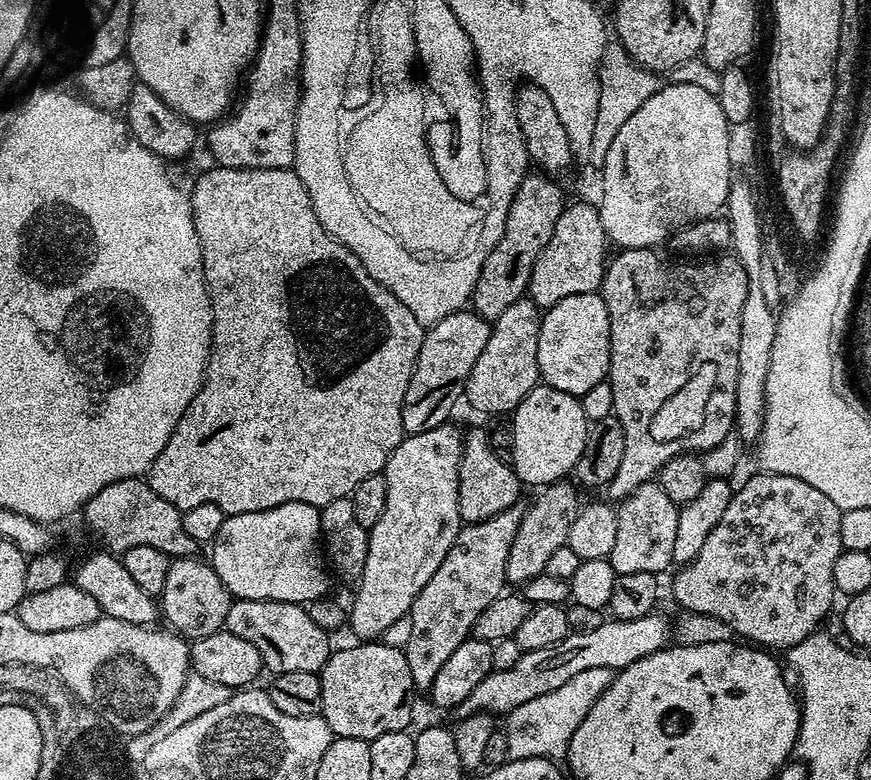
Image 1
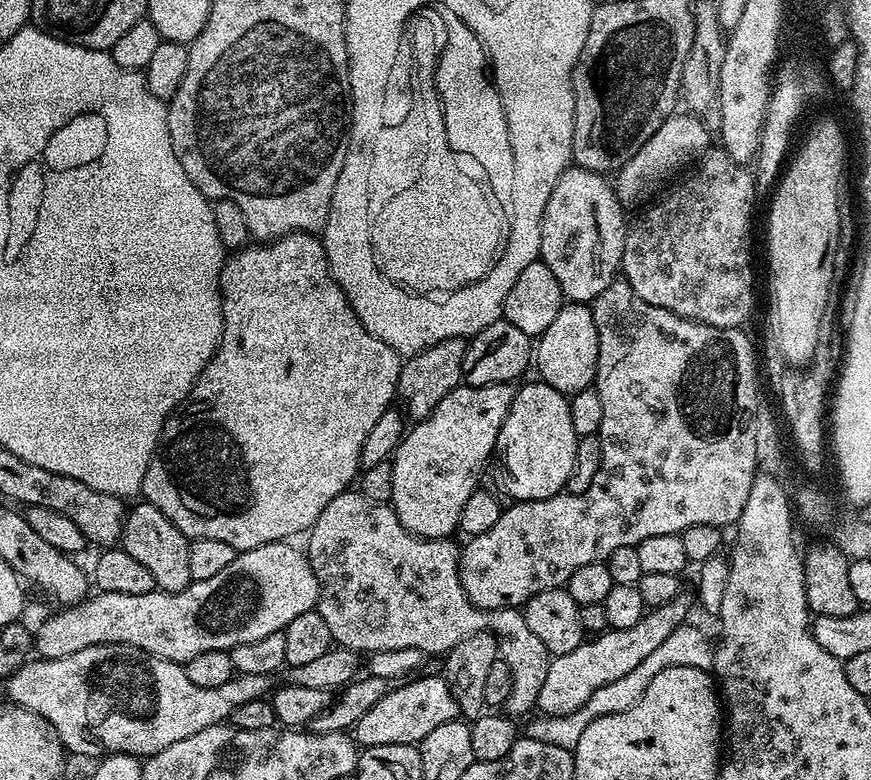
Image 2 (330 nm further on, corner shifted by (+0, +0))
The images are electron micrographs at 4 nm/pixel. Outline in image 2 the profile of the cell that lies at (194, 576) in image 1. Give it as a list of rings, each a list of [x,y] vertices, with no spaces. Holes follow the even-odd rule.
[[[139,502],[127,509],[124,518],[124,533],[120,535],[120,544],[130,554],[130,558],[142,562],[150,574],[154,574],[154,582],[161,592],[180,592],[192,583],[190,578],[190,543],[187,536],[181,534],[178,526],[147,502]]]

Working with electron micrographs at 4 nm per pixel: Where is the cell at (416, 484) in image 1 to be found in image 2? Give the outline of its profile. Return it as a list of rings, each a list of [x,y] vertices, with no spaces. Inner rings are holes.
[[[464,384],[456,388],[450,394],[446,394],[446,398],[442,398],[442,402],[438,402],[438,406],[434,406],[434,410],[425,420],[417,420],[405,431],[404,439],[397,446],[394,455],[391,457],[392,469],[394,470],[394,494],[390,501],[392,509],[398,514],[398,522],[402,522],[402,526],[407,532],[411,532],[413,536],[421,536],[427,540],[442,540],[453,535],[460,526],[462,518],[462,505],[466,503],[466,498],[470,498],[470,494],[474,494],[476,488],[481,487],[482,480],[480,475],[484,472],[484,467],[488,464],[488,459],[493,459],[494,453],[497,451],[496,439],[502,430],[502,422],[506,422],[510,406],[516,397],[516,388],[512,384],[491,384],[490,386],[470,386]]]

